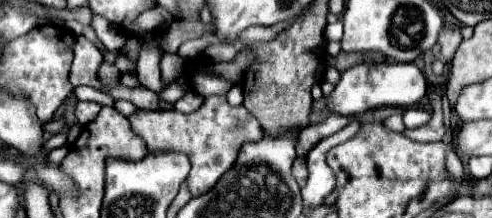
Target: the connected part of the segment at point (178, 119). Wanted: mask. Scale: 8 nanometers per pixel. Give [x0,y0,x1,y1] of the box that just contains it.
[129,95,263,197]

